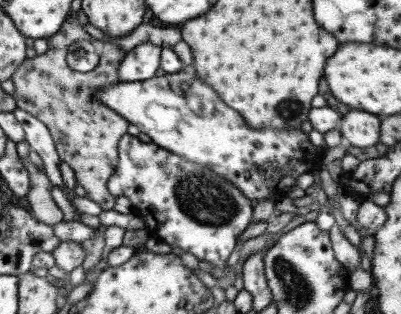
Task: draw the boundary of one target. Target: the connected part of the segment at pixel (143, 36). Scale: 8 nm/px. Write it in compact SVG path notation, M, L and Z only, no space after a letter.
M152 22L139 24L139 26L136 26L127 36L117 39L115 42L119 45L119 48L127 52L136 44L144 42L163 48L172 48L172 46L181 39L178 26L164 26Z

